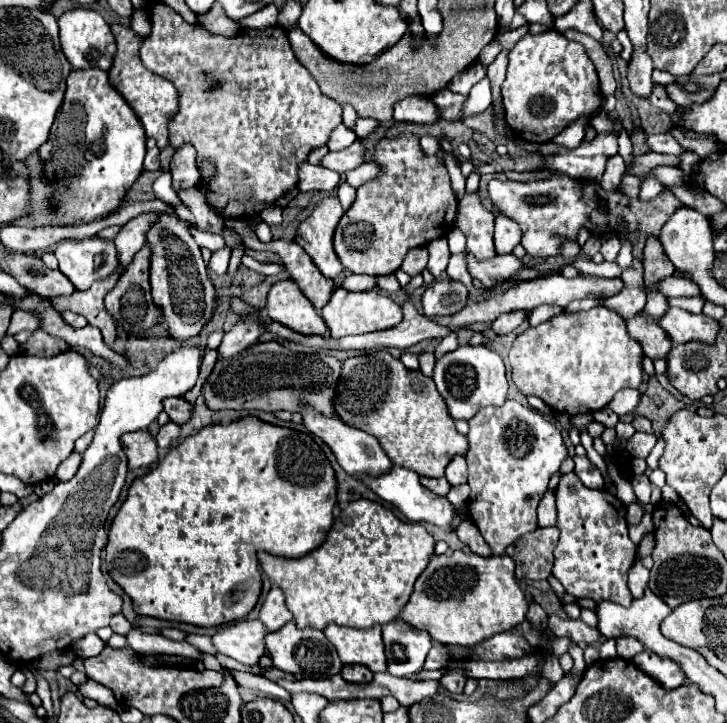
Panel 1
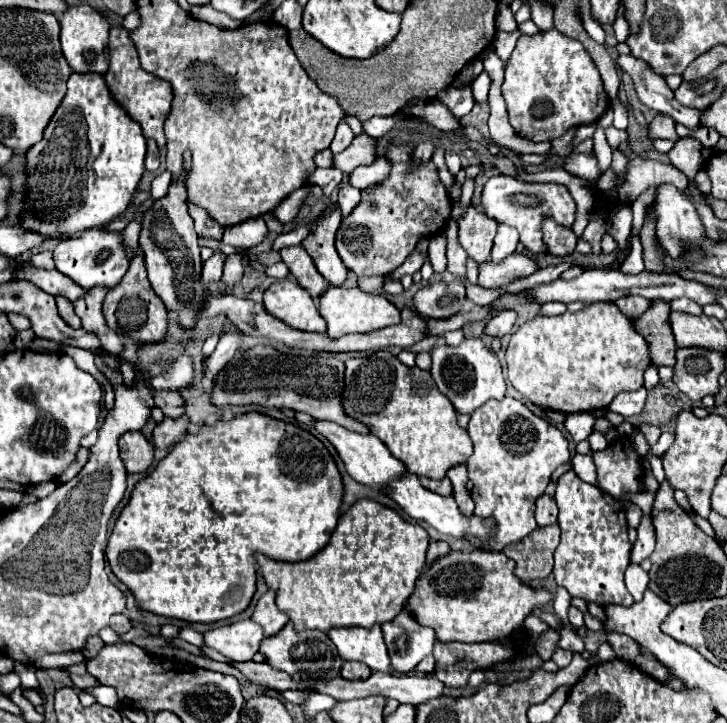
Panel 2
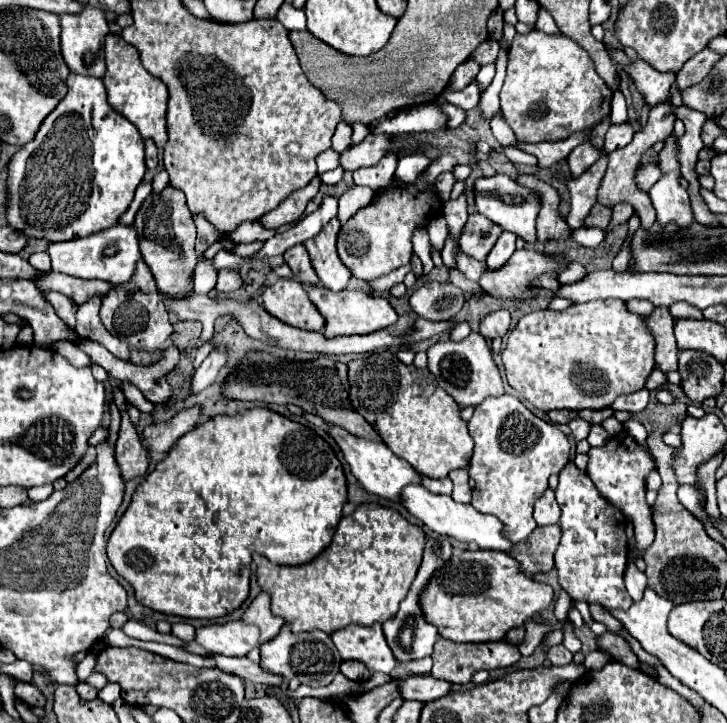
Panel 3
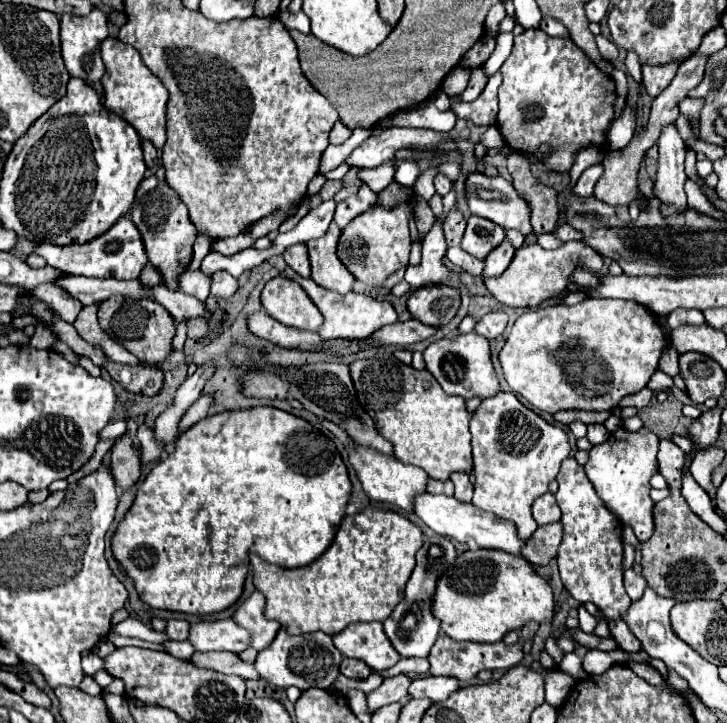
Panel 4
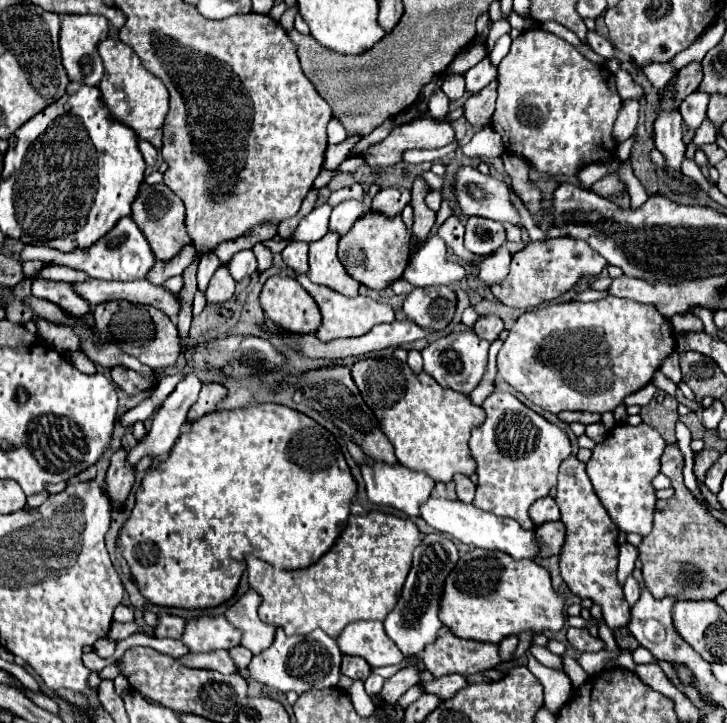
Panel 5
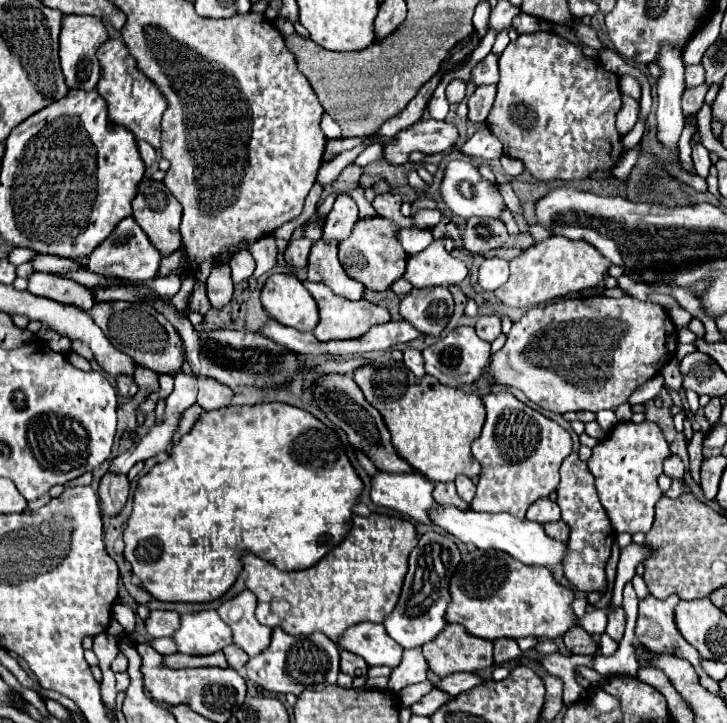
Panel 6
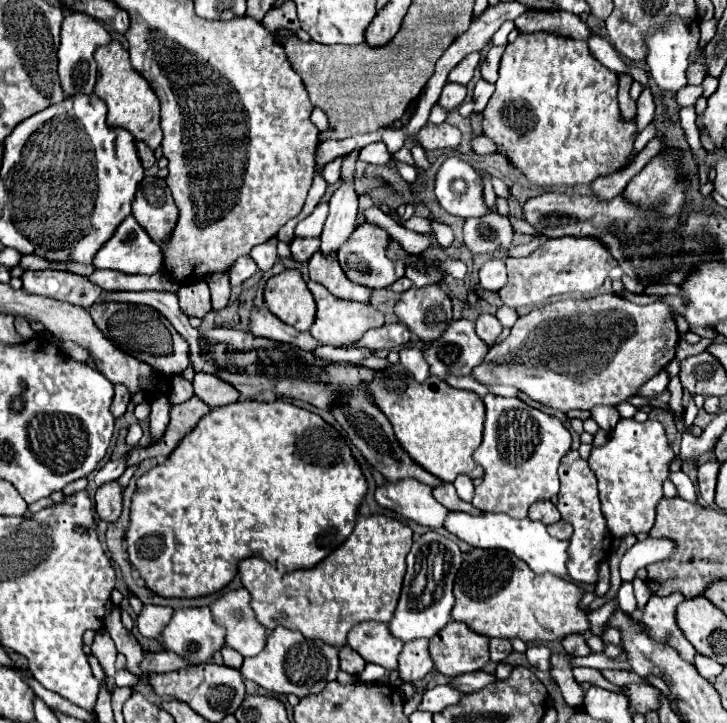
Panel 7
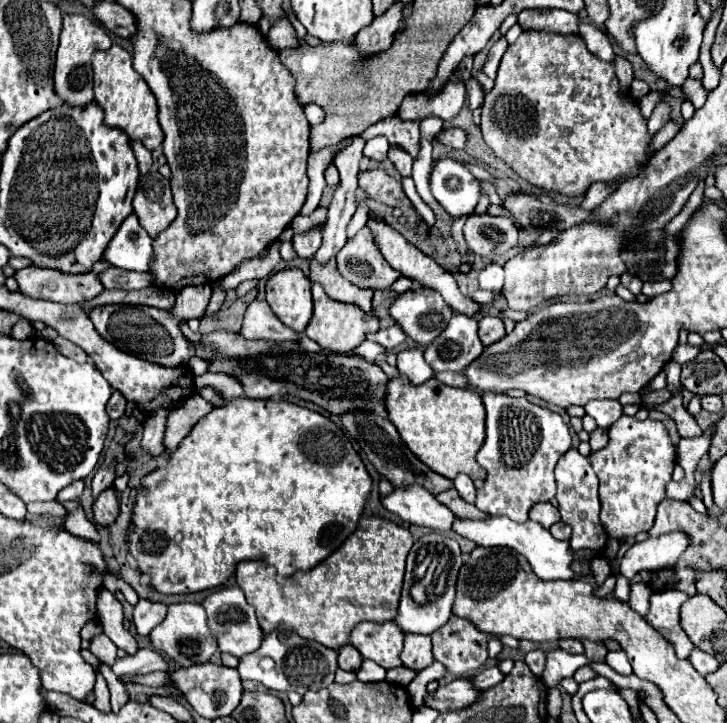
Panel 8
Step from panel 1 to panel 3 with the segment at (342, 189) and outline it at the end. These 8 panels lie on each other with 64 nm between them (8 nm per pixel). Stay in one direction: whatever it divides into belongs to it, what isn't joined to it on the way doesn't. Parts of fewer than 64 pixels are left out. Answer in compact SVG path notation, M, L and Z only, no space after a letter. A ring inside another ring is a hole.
M354 186L345 191L338 199L340 210L338 220L344 224L348 218L352 218L360 208L366 207L374 197L375 193L366 186Z

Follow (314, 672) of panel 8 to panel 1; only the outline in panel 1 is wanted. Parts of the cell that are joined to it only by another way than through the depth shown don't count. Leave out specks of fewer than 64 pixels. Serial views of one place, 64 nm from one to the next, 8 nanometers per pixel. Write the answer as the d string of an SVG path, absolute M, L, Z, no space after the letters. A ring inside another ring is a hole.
M288 622L284 628L276 630L276 632L268 632L266 634L266 650L268 656L274 660L274 666L290 672L298 678L312 678L312 680L326 680L332 678L334 674L340 674L342 670L342 662L336 656L336 650L332 648L332 644L326 640L324 632L316 630L316 628L296 628L294 622Z

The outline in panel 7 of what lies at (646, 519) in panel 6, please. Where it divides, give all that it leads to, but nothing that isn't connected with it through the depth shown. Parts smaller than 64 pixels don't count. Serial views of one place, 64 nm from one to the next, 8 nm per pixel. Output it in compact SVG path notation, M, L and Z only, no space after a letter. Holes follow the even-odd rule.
M622 418L610 432L610 440L604 446L592 448L588 464L598 478L602 512L616 538L622 538L624 534L650 532L654 526L656 504L664 496L662 482L670 474L668 464L672 462L672 456L674 452L658 420L646 420L640 424L632 418Z

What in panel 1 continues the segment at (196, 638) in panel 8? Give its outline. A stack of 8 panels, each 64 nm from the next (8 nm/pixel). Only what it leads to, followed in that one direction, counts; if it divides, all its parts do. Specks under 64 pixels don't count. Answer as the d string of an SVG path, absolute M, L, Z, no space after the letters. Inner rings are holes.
M244 620L222 628L214 634L214 646L220 654L238 660L240 664L258 664L264 656L264 624L260 620Z

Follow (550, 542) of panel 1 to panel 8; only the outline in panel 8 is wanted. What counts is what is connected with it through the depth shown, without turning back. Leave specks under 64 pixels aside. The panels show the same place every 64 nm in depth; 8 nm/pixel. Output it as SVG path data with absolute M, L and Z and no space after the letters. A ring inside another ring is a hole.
M556 522L554 526L550 526L550 534L556 538L556 540L570 540L572 536L572 528L564 522Z

